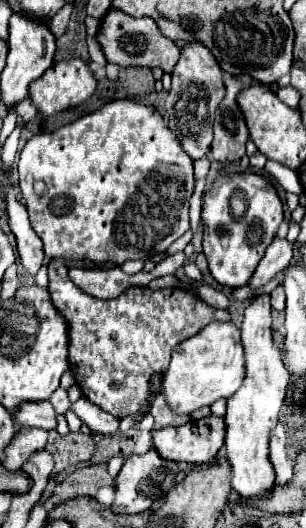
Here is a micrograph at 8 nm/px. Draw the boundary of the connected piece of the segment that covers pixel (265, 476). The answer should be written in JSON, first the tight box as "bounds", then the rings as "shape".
{"bounds":[225,295,289,497],"shape":[[[257,295],[245,309],[241,325],[241,341],[245,349],[245,379],[241,387],[227,399],[227,437],[225,449],[233,467],[231,487],[243,497],[255,497],[269,491],[275,483],[275,471],[269,461],[269,437],[277,423],[279,409],[287,397],[289,373],[281,361],[281,351],[273,347],[271,337],[271,303],[269,295]]]}

